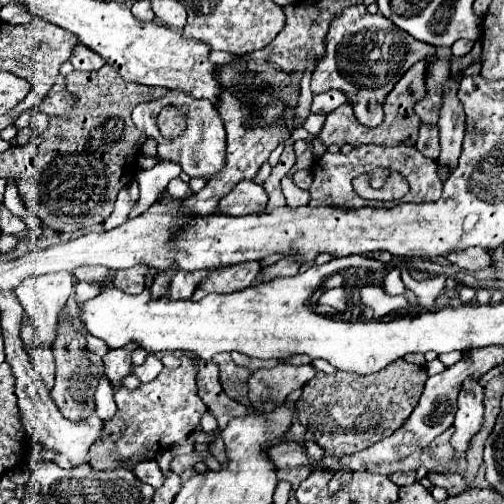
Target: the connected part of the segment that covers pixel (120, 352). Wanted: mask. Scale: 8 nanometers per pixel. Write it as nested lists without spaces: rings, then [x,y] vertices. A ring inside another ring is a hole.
[[[133,343],[125,345],[121,349],[109,349],[107,355],[103,357],[105,363],[105,373],[109,377],[109,381],[119,387],[121,377],[129,375],[129,365],[131,365],[131,353],[133,353]]]

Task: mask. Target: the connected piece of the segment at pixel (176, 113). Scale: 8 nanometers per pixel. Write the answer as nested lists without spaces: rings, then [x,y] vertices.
[[[165,105],[163,111],[161,111],[159,129],[163,131],[165,137],[175,139],[175,137],[179,137],[179,135],[185,133],[185,129],[187,129],[185,119],[187,119],[187,115],[185,115],[179,107],[175,107],[175,105]]]

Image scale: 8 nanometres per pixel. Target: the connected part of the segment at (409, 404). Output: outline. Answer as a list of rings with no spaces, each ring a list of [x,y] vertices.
[[[397,359],[393,365],[381,369],[381,373],[371,375],[345,371],[327,375],[317,371],[315,377],[303,385],[303,395],[295,403],[295,417],[307,431],[313,431],[313,441],[325,455],[353,455],[391,435],[405,423],[421,397],[425,381],[425,367],[407,363],[405,359]]]

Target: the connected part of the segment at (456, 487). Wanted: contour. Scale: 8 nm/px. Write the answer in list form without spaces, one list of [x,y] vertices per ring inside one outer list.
[[[429,473],[427,477],[433,485],[439,485],[439,487],[447,489],[449,495],[457,495],[457,493],[463,493],[465,489],[469,489],[465,479],[457,473]]]

